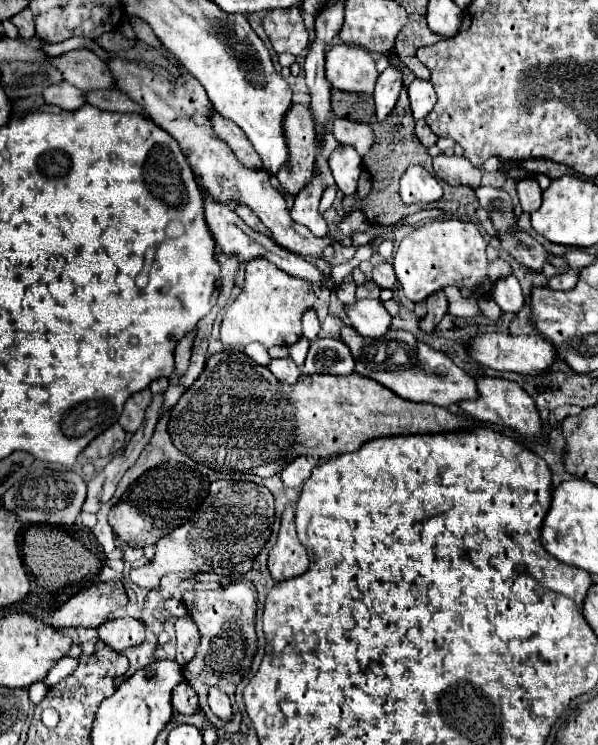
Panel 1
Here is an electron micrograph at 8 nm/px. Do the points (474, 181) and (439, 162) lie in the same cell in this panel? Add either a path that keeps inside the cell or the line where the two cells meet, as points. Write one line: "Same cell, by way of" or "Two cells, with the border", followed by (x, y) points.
Same cell, by way of (457, 168)

